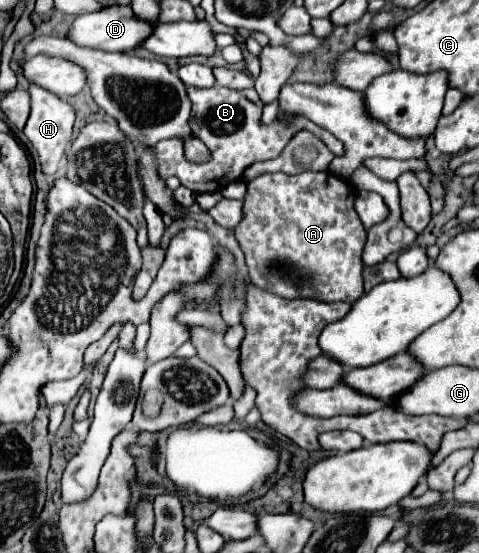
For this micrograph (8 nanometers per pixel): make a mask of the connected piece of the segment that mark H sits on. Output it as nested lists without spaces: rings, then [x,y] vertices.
[[[30,85],[30,95],[32,95],[32,111],[30,111],[28,123],[24,127],[24,135],[28,137],[28,141],[34,145],[34,149],[40,155],[42,173],[54,175],[58,171],[60,159],[66,153],[66,145],[70,143],[72,125],[74,125],[74,109],[68,103],[64,103],[62,99],[58,99],[54,93],[50,93],[38,85]]]

